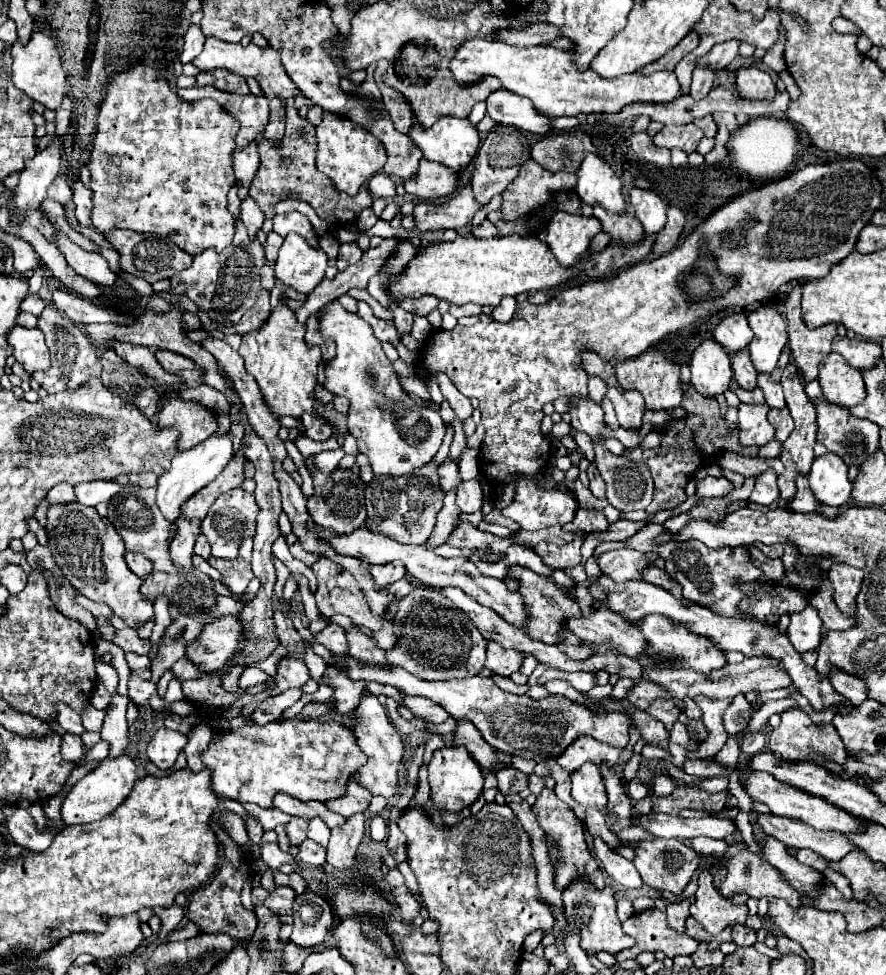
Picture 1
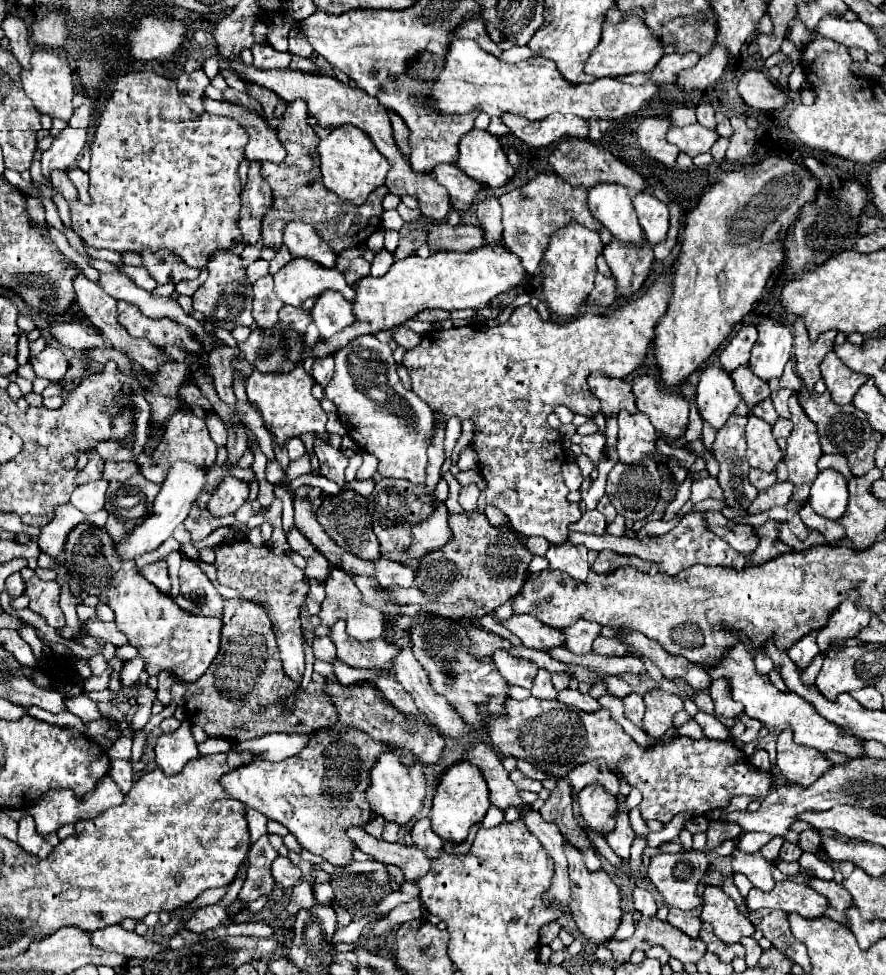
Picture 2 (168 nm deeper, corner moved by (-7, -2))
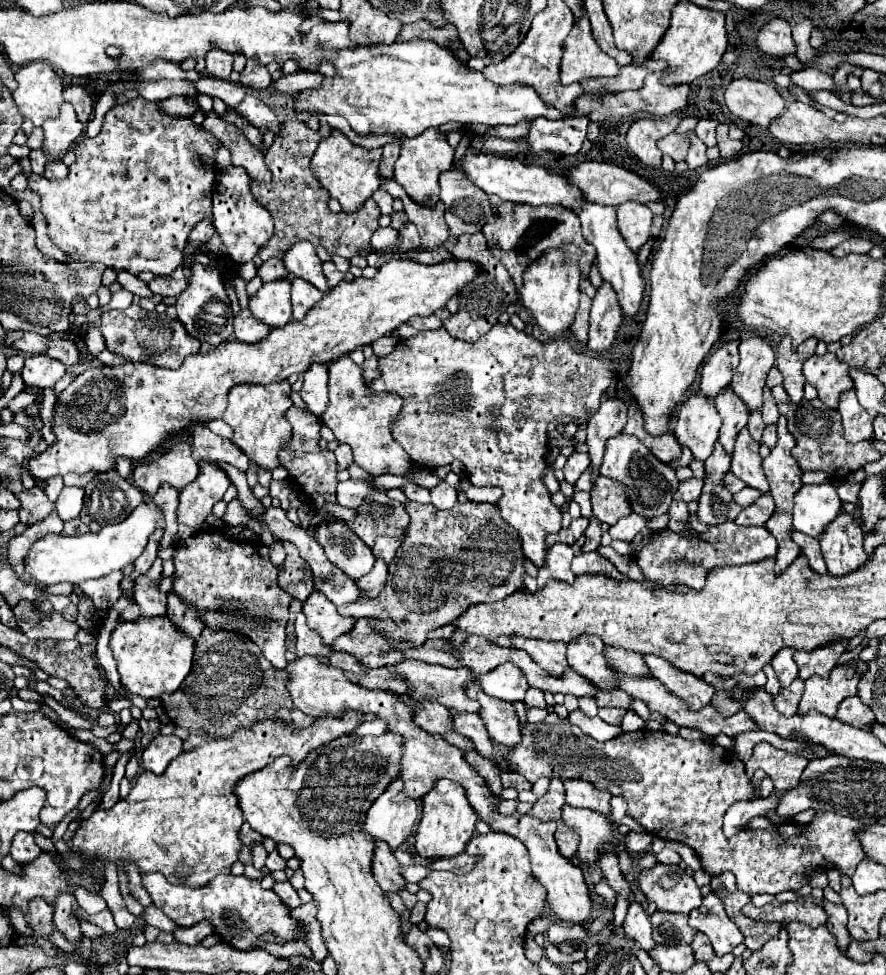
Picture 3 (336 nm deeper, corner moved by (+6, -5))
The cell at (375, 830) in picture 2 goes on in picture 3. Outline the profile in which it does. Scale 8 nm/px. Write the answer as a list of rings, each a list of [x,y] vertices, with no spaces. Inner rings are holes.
[[[377,841],[377,847],[375,847],[373,875],[375,875],[377,885],[389,893],[399,893],[407,885],[407,881],[401,875],[401,865],[393,857],[389,845],[385,845],[383,841]]]

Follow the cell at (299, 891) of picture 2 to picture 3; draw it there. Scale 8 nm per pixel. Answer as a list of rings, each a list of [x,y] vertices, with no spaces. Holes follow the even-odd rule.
[[[285,881],[285,883],[277,883],[275,891],[277,891],[277,895],[279,895],[279,897],[281,897],[281,899],[291,907],[291,909],[295,909],[295,907],[301,905],[299,895],[297,895],[297,891],[289,885],[289,881]]]

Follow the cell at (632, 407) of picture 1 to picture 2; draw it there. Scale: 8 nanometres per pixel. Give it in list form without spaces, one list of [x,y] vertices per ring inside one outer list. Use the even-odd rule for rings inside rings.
[[[622,410],[622,414],[618,414],[618,424],[620,424],[620,432],[618,432],[620,462],[638,462],[648,452],[652,452],[656,456],[654,444],[658,438],[656,438],[656,430],[654,430],[650,418],[646,418],[646,414],[642,414],[642,412],[630,414],[630,412]]]

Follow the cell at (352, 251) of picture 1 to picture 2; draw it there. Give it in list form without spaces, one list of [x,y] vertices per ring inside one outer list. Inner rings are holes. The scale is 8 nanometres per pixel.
[[[360,256],[360,258],[354,258],[354,260],[340,258],[338,264],[336,264],[336,268],[344,274],[344,278],[346,278],[346,282],[350,282],[350,286],[352,286],[354,282],[358,282],[362,276],[370,274],[370,262],[364,260],[362,256]]]

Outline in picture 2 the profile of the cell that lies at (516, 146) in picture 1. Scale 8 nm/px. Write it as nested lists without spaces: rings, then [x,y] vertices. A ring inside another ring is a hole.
[[[488,196],[486,200],[478,202],[476,216],[478,216],[478,220],[480,220],[480,226],[484,228],[486,242],[488,242],[488,244],[500,242],[500,238],[502,238],[502,226],[500,226],[502,210],[500,210],[498,198],[496,198],[496,196]]]

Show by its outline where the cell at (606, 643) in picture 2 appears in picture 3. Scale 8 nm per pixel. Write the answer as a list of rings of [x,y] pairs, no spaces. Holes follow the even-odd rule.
[[[609,647],[605,655],[609,657],[611,665],[613,665],[615,669],[619,669],[621,673],[625,673],[625,675],[633,675],[633,677],[651,677],[649,667],[645,665],[643,655],[639,655],[639,653]]]

